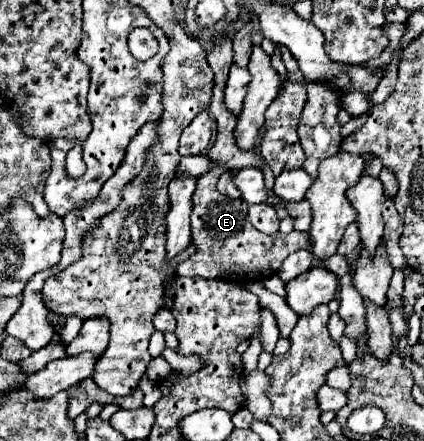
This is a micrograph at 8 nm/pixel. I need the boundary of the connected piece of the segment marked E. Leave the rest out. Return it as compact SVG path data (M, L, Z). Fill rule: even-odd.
M223 38L223 42L217 42L213 50L207 54L207 62L215 74L213 78L213 96L211 96L211 116L217 120L217 140L211 146L211 160L217 162L213 170L203 174L197 180L197 188L193 194L193 212L191 212L191 232L193 232L193 244L195 244L195 254L191 254L185 262L179 262L177 266L177 276L199 276L199 278L223 278L235 284L249 284L255 280L269 278L275 274L281 266L281 262L301 250L309 248L309 234L307 232L297 232L291 230L289 234L263 234L255 230L247 218L247 208L249 204L243 198L227 198L217 192L215 184L219 177L229 168L239 169L239 167L255 167L262 169L264 163L261 156L255 152L243 154L233 142L233 128L235 128L235 114L225 106L225 82L229 74L229 66L233 64L233 50L231 50L231 40Z

